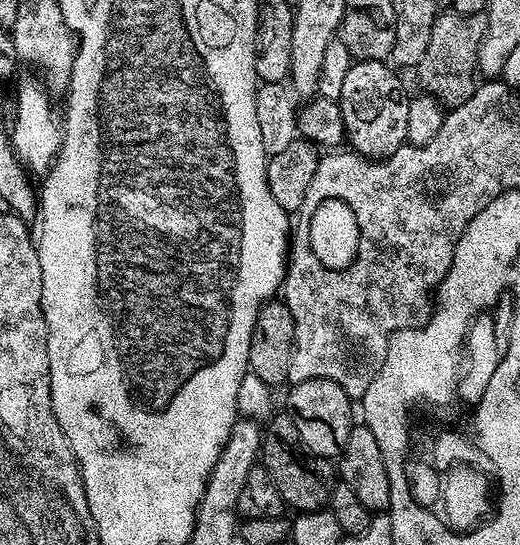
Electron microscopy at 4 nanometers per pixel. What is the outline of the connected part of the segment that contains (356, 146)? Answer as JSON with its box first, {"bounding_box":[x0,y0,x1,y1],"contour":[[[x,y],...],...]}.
{"bounding_box":[340,60,410,159],"contour":[[[354,60],[353,66],[347,71],[347,79],[343,79],[340,106],[345,128],[345,141],[348,148],[361,157],[370,159],[384,159],[396,151],[400,145],[406,144],[407,135],[407,107],[410,98],[405,97],[401,90],[401,81],[393,77],[394,70],[385,61],[358,61]]]}

